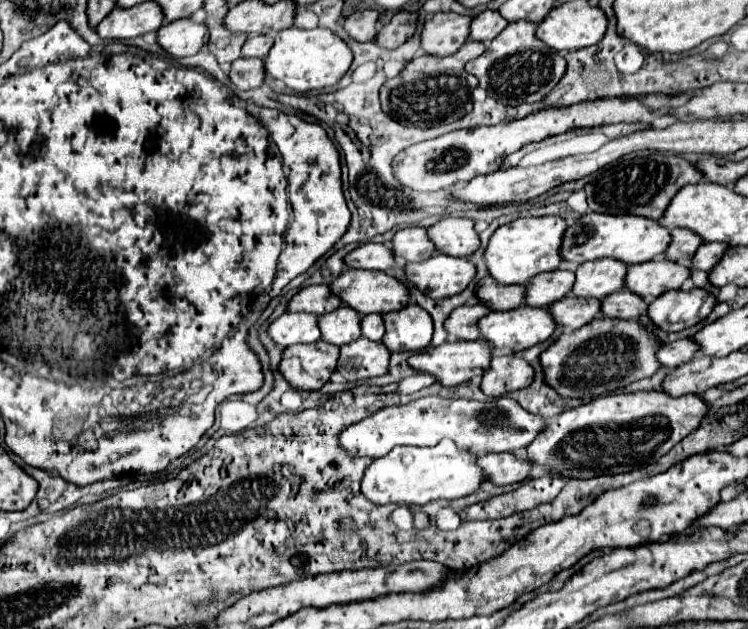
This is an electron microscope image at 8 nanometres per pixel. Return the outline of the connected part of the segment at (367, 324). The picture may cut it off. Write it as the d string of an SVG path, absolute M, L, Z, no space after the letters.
M368 314L368 316L364 316L362 322L360 322L360 328L362 328L362 336L368 338L368 340L380 342L382 336L384 336L384 322L382 322L380 314Z

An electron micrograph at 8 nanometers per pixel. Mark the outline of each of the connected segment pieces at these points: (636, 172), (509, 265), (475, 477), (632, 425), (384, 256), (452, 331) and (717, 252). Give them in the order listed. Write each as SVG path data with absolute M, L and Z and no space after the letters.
M644 150L636 154L628 154L604 170L596 172L592 180L584 184L584 192L588 198L588 206L592 212L604 212L604 214L634 214L644 218L658 220L674 194L686 186L700 182L700 172L686 162L684 158L670 154L670 152L654 152Z
M526 216L500 226L486 246L484 258L490 276L498 284L526 284L532 276L556 270L560 266L560 234L564 234L566 220L560 216Z
M440 440L436 446L430 446L430 448L398 446L384 458L372 460L372 464L366 468L366 472L362 476L362 494L374 504L392 504L394 502L394 504L422 506L432 500L456 500L456 498L468 496L474 490L478 490L484 480L486 478L484 478L482 470L476 466L476 460L472 454L466 454L466 450L456 448L456 444L452 440Z
M624 392L594 398L564 410L526 448L528 462L548 466L552 474L588 480L644 468L662 458L674 444L692 434L708 416L700 396L668 398L664 392Z
M368 242L356 246L350 254L346 254L344 264L348 268L366 268L366 270L392 270L394 268L394 254L388 246Z
M484 304L458 306L444 322L444 328L454 340L478 340L480 334L476 334L476 322L488 312L490 310Z
M720 242L702 244L702 246L696 250L696 254L692 256L692 268L704 270L704 272L712 270L712 266L720 260L720 256L724 254L726 248L728 248L728 246L724 246L724 244L720 244Z

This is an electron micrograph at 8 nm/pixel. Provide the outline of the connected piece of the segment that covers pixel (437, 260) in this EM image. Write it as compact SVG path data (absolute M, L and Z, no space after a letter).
M434 254L416 264L406 264L406 278L430 298L448 298L460 294L476 276L476 268L466 258Z

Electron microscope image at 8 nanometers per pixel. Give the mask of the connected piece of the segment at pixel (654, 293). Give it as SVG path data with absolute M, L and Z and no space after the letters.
M656 258L630 266L624 278L624 288L644 300L652 300L664 294L666 290L678 290L688 276L688 268L676 266L674 262L668 262L664 258Z

